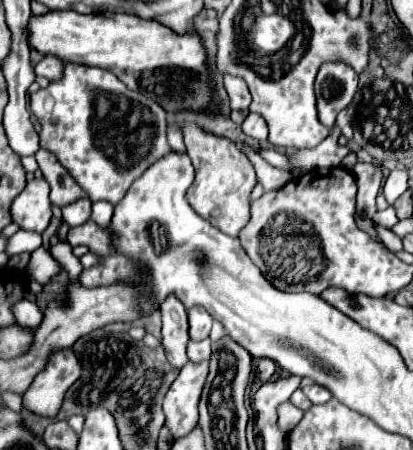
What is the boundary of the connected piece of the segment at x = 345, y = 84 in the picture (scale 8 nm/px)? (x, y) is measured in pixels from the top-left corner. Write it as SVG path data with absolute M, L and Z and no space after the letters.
M325 63L315 79L317 117L325 127L335 125L335 117L345 109L357 91L357 73L345 63Z

